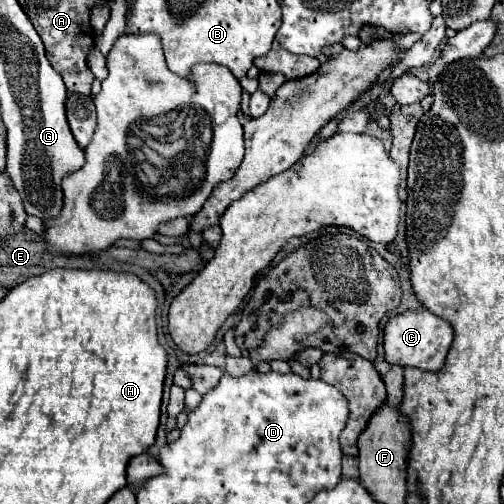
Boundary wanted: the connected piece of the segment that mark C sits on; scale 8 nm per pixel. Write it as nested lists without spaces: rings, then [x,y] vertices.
[[[419,308],[415,312],[403,312],[393,316],[385,326],[383,336],[383,348],[385,348],[385,360],[389,364],[399,364],[401,368],[413,366],[427,372],[437,372],[445,364],[445,356],[449,352],[449,346],[453,342],[453,328],[447,326],[443,318],[431,314],[425,308]]]

